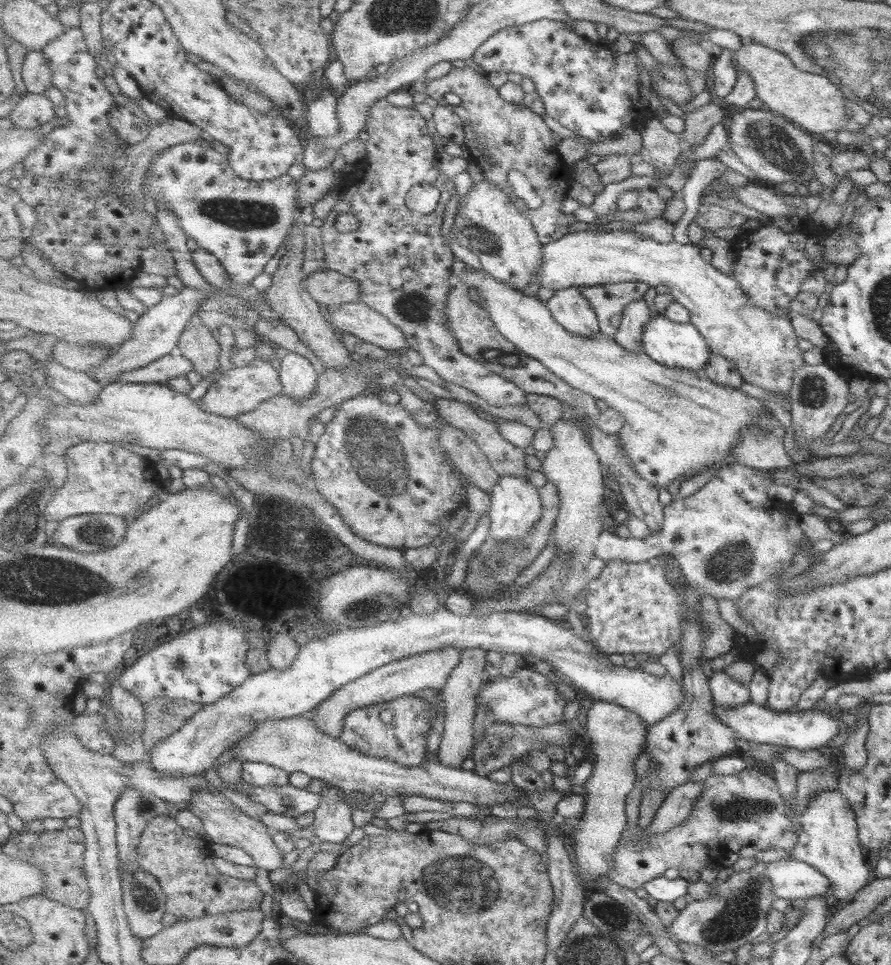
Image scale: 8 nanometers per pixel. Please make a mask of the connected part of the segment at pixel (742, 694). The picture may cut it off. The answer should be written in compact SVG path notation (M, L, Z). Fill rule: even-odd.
M714 670L708 682L712 702L718 707L730 709L749 701L746 687L723 673L723 670Z

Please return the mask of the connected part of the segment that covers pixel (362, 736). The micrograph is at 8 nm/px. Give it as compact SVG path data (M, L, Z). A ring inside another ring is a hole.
M399 697L389 703L353 709L344 721L344 729L339 740L351 749L372 757L383 757L403 766L421 766L429 759L427 739L432 725L432 710L430 704L421 697ZM385 708L391 708L391 716L381 718L378 714Z

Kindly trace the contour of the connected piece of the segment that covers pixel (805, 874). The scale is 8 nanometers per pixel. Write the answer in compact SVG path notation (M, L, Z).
M797 859L767 862L764 870L776 898L805 900L812 896L823 896L829 890L829 881L823 873Z

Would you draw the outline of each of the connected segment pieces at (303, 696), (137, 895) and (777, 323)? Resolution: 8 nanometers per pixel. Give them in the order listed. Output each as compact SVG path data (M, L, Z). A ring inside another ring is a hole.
M439 608L435 613L433 614L409 614L405 618L398 617L395 621L388 620L387 622L380 622L379 624L376 624L375 626L365 626L363 628L355 628L355 629L346 629L346 630L338 630L336 633L333 634L327 634L326 636L323 636L322 638L315 638L311 639L307 644L304 644L300 648L300 653L297 655L297 658L295 659L295 662L292 664L292 667L289 668L289 670L267 670L265 672L262 672L261 674L252 674L248 680L246 680L239 688L236 688L234 692L232 692L229 696L226 696L225 698L222 698L222 700L219 700L213 704L207 704L204 705L197 714L194 714L186 723L183 728L180 728L177 732L173 733L173 736L169 736L166 739L163 739L161 742L157 744L157 746L153 747L151 749L151 752L149 755L144 757L145 761L148 761L150 765L157 771L160 772L160 774L170 774L170 776L174 776L175 778L179 778L180 776L187 776L190 773L204 773L205 770L208 770L213 766L213 762L225 752L225 750L230 750L235 746L235 743L239 742L239 740L243 740L243 738L247 738L247 736L251 736L251 733L257 728L257 725L265 719L288 719L293 718L294 716L300 716L300 715L306 715L306 716L312 716L314 712L318 709L317 706L322 704L322 702L325 702L328 698L331 698L334 696L334 693L343 688L345 685L350 684L350 682L353 682L354 680L358 680L358 678L361 678L362 676L365 676L366 674L369 674L372 670L381 668L382 666L385 666L387 664L391 664L391 662L395 662L397 660L401 660L402 658L407 658L410 656L413 656L414 654L421 654L426 653L432 650L439 650L443 647L448 646L454 646L457 647L459 650L466 650L467 648L484 648L487 651L499 651L499 652L505 652L505 653L513 653L517 655L523 655L523 656L529 656L532 654L533 656L537 655L541 660L546 660L552 667L554 667L555 672L566 682L570 683L571 685L578 686L579 688L583 689L585 692L587 692L589 695L593 697L593 700L601 699L607 702L612 703L619 703L621 706L627 707L630 711L635 711L645 722L648 726L652 727L656 722L662 721L665 717L673 715L676 710L679 710L682 704L686 701L686 690L683 682L679 682L677 679L674 679L671 675L665 674L663 676L655 675L655 674L649 674L645 671L641 671L639 669L631 669L626 668L624 666L615 665L612 664L609 661L608 656L602 654L598 647L592 642L588 641L587 639L584 640L581 638L581 636L578 636L573 632L572 629L568 627L565 623L562 623L557 620L549 619L545 616L542 616L541 614L536 614L533 612L526 612L526 613L519 613L519 612L511 612L511 613L490 613L490 614L455 614L447 608Z
M120 858L119 868L122 870L121 880L123 883L122 889L124 890L124 909L126 910L132 932L142 940L159 935L161 931L166 929L163 926L165 912L168 912L166 892L157 880L157 877L146 871L139 862L128 865L121 861Z
M629 229L609 232L586 230L569 233L555 242L543 245L543 265L532 282L536 288L544 287L556 292L573 286L582 288L635 280L646 282L653 287L659 284L666 285L668 292L675 297L675 300L691 311L691 323L703 335L710 352L734 362L743 382L759 386L763 390L777 392L787 398L794 370L804 365L802 351L796 345L797 337L793 332L789 313L771 314L763 310L761 306L755 306L735 279L729 274L717 271L709 263L703 262L701 249L696 244L679 244L674 240L661 243L650 236Z

